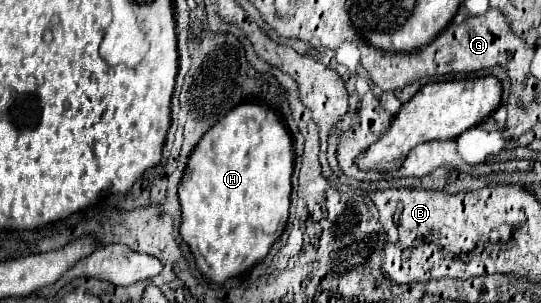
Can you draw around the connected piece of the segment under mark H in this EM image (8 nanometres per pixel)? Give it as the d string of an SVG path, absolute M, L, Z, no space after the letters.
M244 102L232 108L202 136L202 144L194 148L186 164L178 196L182 208L180 236L190 246L198 270L212 282L224 282L258 264L280 238L288 220L290 192L294 172L294 144L282 118L266 104Z

